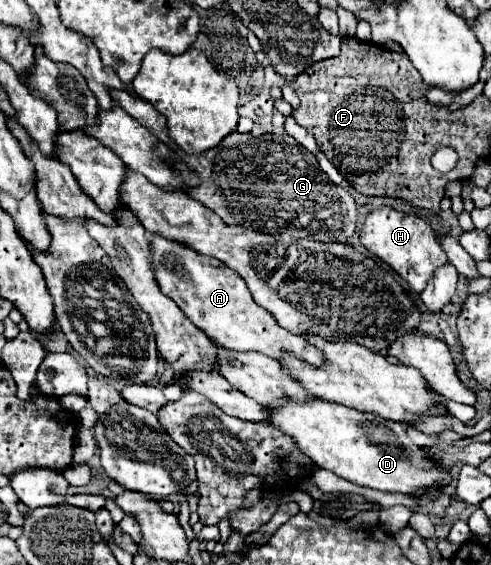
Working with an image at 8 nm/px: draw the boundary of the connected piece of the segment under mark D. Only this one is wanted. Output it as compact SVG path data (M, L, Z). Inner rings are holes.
M284 397L276 407L268 409L268 423L292 437L296 447L316 461L318 467L324 467L356 485L418 495L424 487L442 487L450 481L450 471L440 473L440 469L436 469L428 459L420 459L420 447L408 441L402 423L382 419L376 413L358 411L324 399L294 401Z

